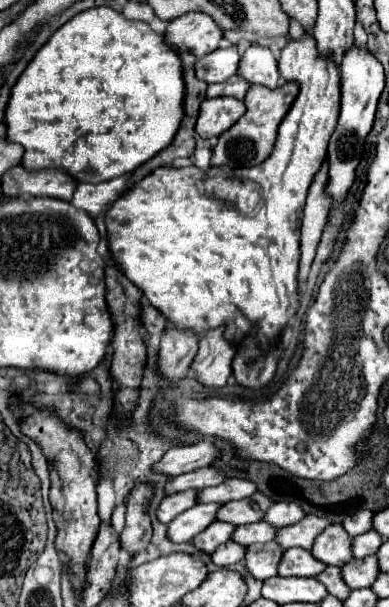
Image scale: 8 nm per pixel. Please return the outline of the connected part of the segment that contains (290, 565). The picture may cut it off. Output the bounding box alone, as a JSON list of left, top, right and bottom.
[279,548,325,577]

